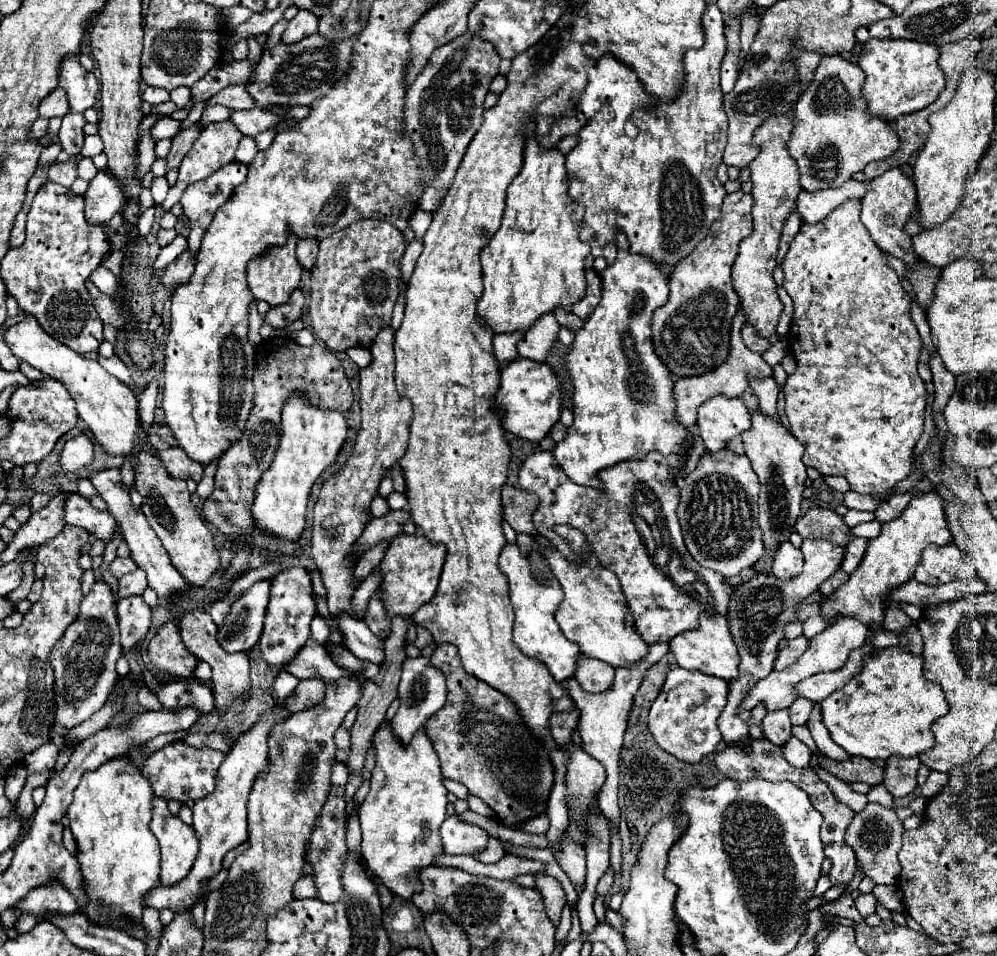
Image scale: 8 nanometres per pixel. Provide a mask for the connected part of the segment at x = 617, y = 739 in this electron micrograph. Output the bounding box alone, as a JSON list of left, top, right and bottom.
[564,642,668,828]

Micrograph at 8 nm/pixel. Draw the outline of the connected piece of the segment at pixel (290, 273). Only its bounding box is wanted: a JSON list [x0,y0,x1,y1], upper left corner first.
[248,234,300,306]

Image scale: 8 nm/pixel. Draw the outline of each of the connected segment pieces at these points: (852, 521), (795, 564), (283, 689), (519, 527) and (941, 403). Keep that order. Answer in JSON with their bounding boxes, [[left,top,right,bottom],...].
[[844,510,874,528],[772,542,802,578],[272,672,298,700],[504,486,536,536],[930,354,956,420]]

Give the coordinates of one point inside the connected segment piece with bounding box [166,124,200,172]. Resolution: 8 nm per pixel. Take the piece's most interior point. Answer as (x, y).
(181, 144)

